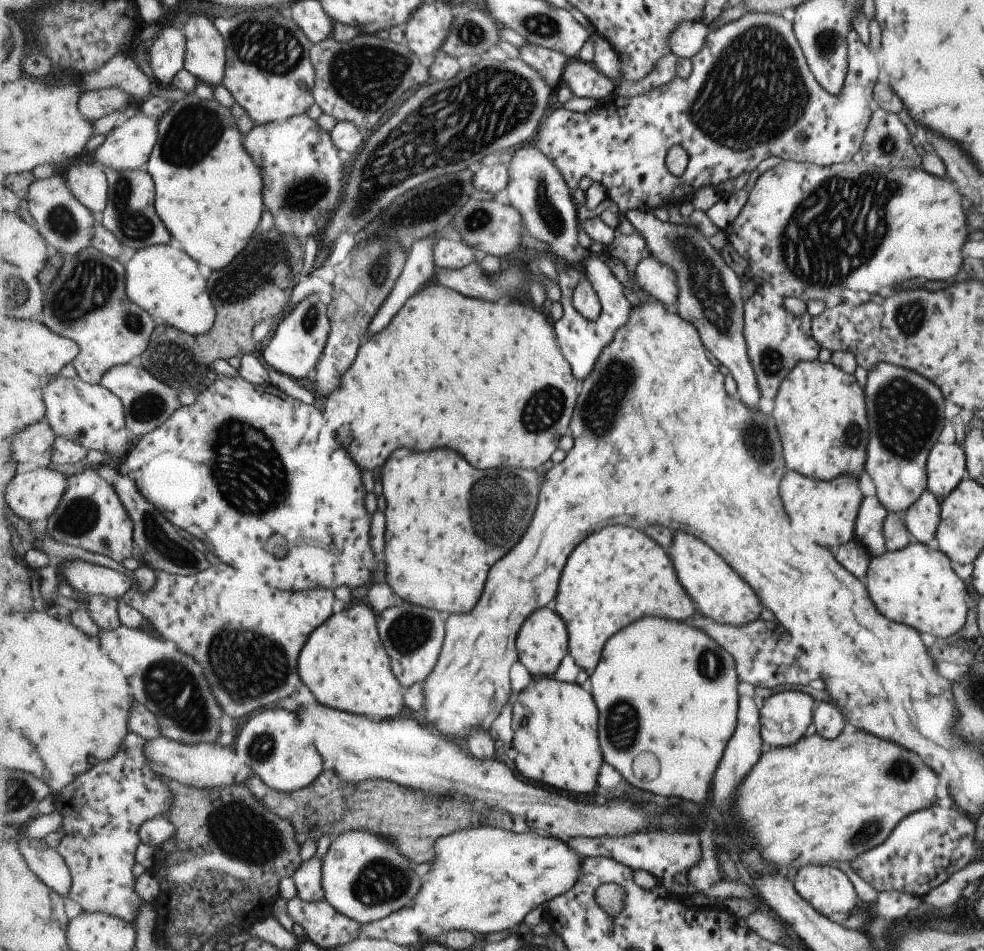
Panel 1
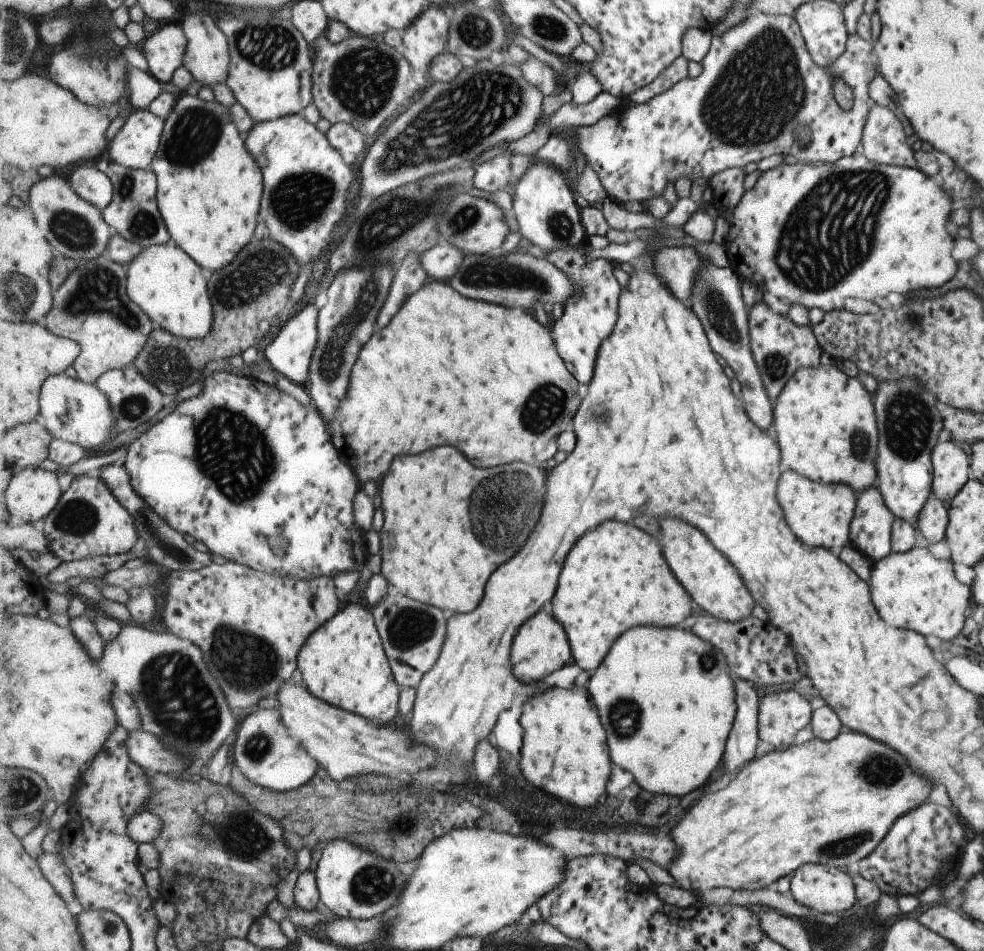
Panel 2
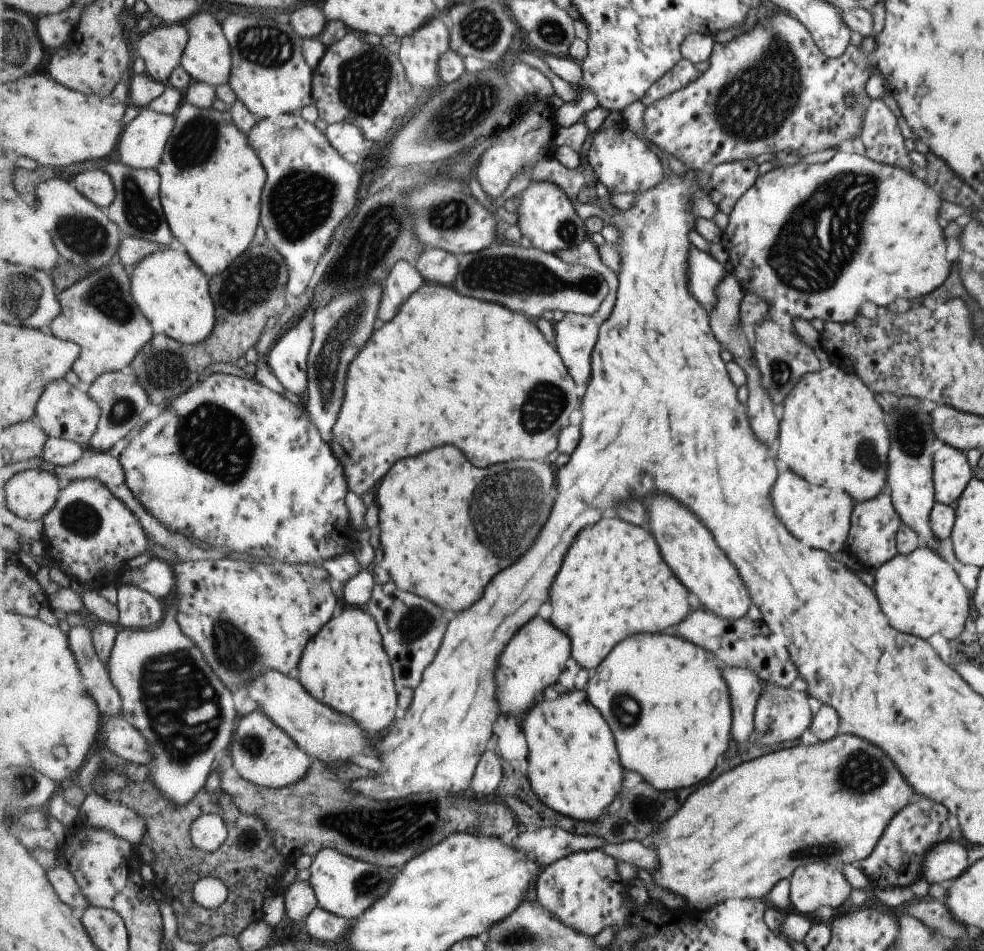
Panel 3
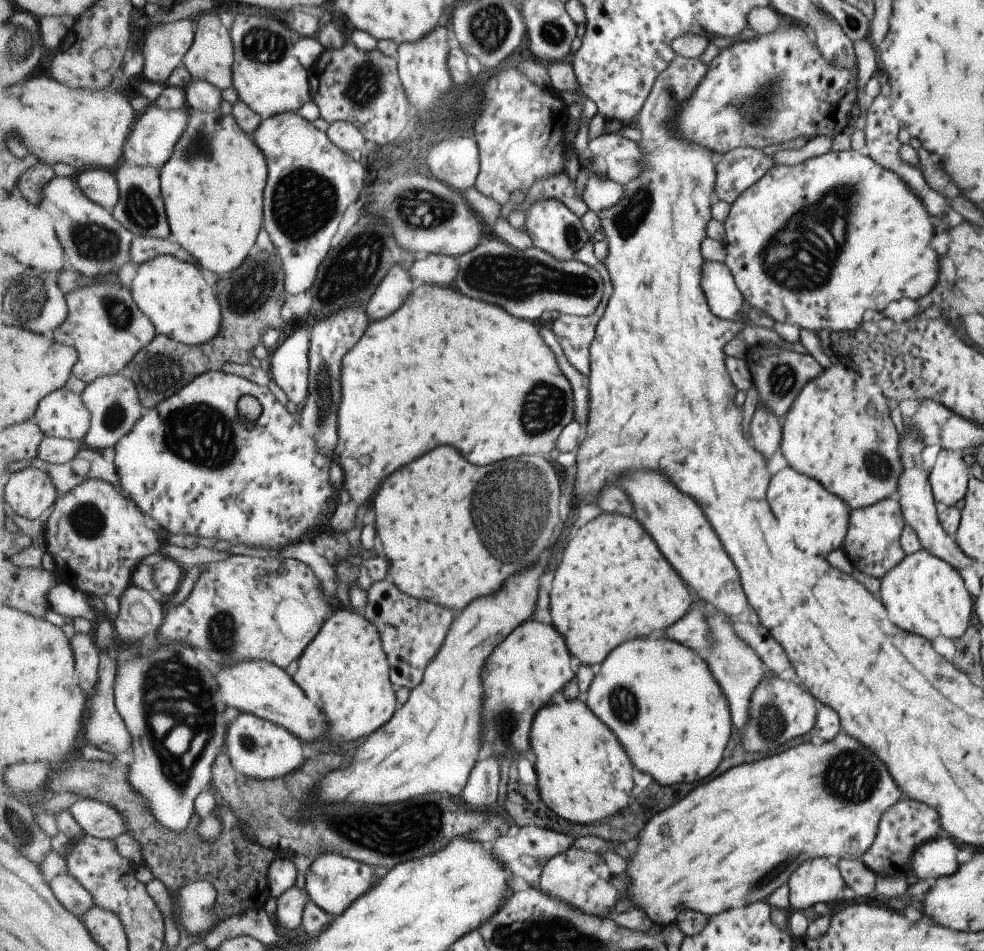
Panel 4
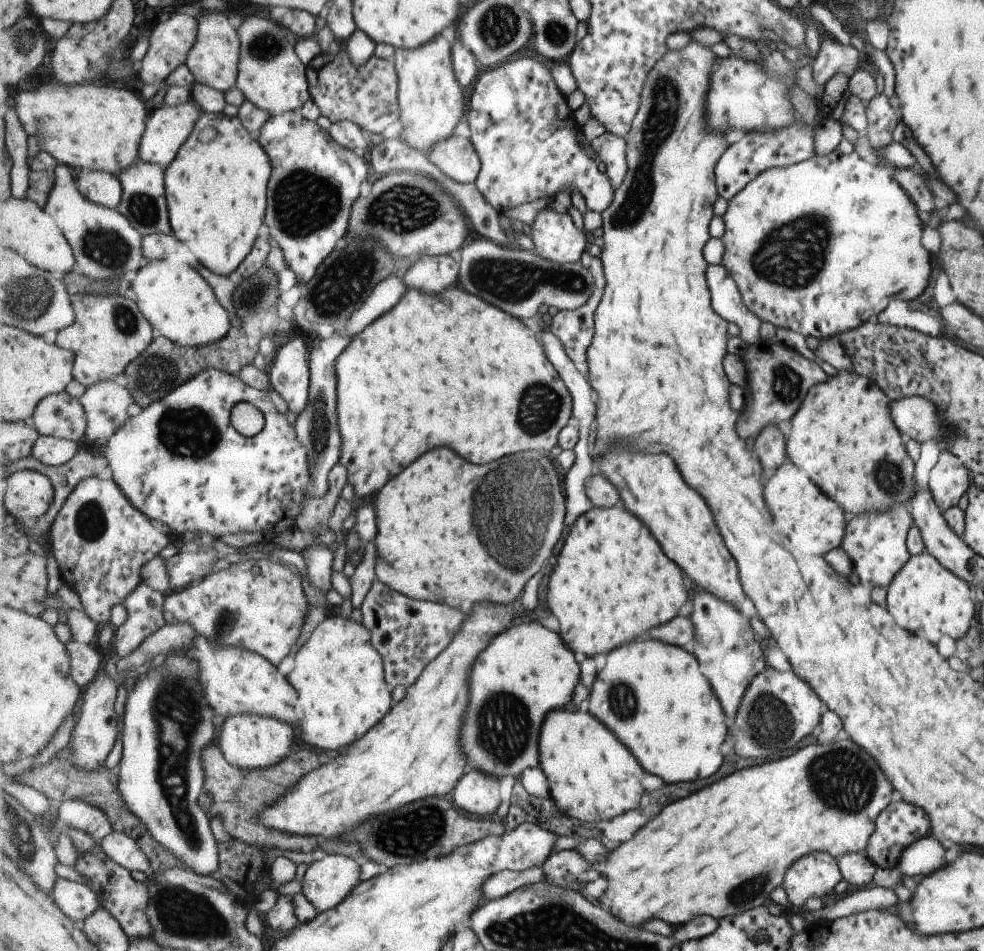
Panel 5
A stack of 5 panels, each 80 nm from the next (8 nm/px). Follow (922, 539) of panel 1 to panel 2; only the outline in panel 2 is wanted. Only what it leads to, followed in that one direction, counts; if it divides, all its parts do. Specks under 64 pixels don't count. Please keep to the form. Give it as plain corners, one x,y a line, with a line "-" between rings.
931,493
925,500
922,509
919,509
918,517
914,520
914,527
921,534
921,538
939,542
944,538
944,530
947,524
946,509

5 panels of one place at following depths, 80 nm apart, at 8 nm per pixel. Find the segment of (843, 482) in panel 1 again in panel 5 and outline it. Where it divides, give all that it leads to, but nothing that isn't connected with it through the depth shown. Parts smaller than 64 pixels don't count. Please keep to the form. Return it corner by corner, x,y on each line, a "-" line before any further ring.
791,462
781,463
769,477
764,489
764,500
773,512
773,519
779,520
779,532
785,534
796,548
801,546
803,552
823,556
831,548
840,546
847,520
843,509
834,500
827,498
807,476
799,474

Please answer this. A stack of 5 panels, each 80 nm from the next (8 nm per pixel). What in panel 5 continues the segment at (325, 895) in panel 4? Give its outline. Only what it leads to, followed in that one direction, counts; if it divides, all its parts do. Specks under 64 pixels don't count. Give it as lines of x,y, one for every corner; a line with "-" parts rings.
327,854
320,861
310,862
303,878
302,892
320,910
326,913
337,908
361,882
362,861
343,854

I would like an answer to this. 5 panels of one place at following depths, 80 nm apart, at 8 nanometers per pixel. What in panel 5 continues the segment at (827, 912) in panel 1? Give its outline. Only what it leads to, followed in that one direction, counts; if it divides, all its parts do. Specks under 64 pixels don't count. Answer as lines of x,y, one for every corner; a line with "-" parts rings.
821,851
802,856
789,868
783,876
781,886
788,896
788,909
791,911
801,911
807,898
820,899
825,894
832,895
835,884
842,879
837,863
832,856

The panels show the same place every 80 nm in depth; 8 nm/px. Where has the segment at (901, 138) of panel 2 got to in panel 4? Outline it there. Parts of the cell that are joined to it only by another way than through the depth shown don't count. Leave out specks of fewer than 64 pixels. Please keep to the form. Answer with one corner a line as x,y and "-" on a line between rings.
877,95
874,97
869,108
865,112
865,125
863,127
864,132
864,147
863,152
867,154
869,158
872,158
880,167
894,172
919,198
925,206
925,210
933,216
933,220
940,218
941,214
945,214
949,210
949,202
941,196
937,196
933,190
930,190
925,183
925,180
921,176
921,172
917,166
911,166
904,163
899,156
901,143
897,139
897,118
890,108
890,100
883,95

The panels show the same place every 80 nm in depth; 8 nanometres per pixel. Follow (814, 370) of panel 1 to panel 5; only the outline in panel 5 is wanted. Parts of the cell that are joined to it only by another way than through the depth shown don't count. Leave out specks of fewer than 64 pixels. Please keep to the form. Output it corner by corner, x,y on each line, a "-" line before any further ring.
838,370
834,376
828,376
821,384
811,387
809,392
803,397
802,402
803,404
799,406
799,409
793,414
793,418
789,420
789,423
784,429
785,454
790,462
795,464
795,468
799,468
801,472
807,472
807,476
811,476
811,480
815,480
815,484
818,485
819,490
827,494
831,500
837,502
845,514
856,515
871,511
884,511
891,508
891,505
907,502
915,484
914,463
905,453
903,436
891,420
890,402
887,400
885,393
873,380
870,381
867,377
859,376
853,371

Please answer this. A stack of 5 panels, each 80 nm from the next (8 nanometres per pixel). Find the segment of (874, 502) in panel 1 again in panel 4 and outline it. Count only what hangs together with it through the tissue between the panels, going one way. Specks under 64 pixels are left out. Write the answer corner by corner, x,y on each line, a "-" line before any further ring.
882,498
875,504
851,510
841,549
859,572
880,580
894,564
905,556
899,544
900,530
903,525
905,522
896,498

